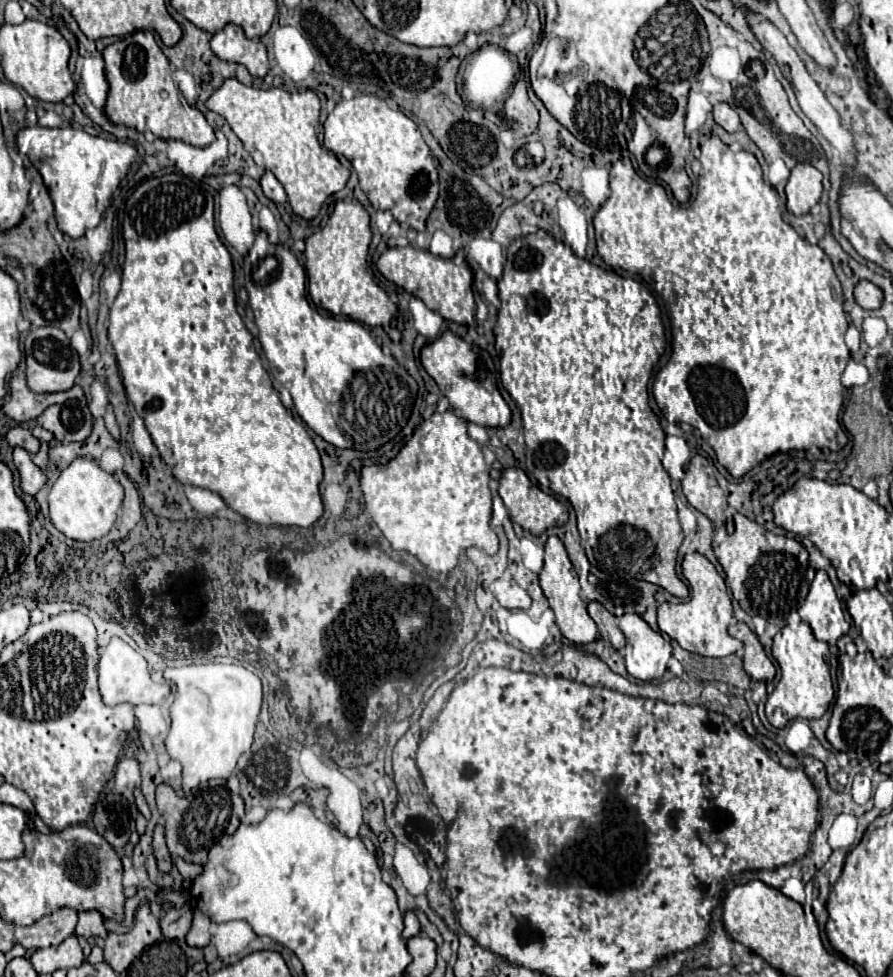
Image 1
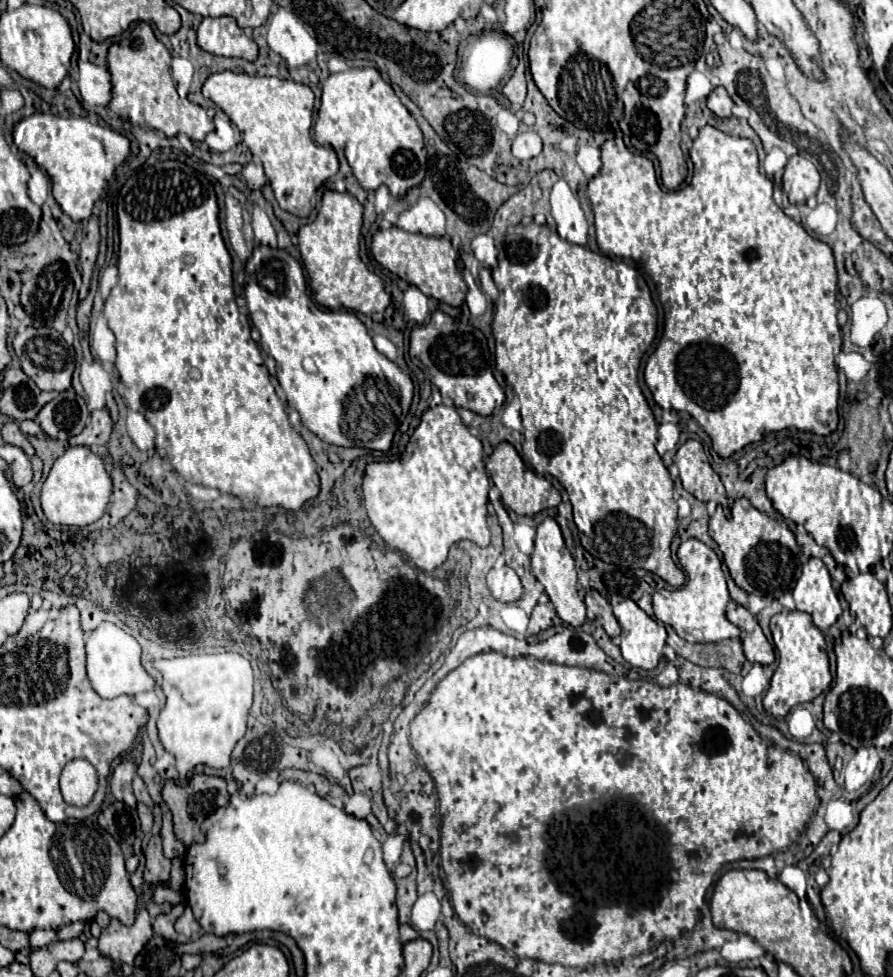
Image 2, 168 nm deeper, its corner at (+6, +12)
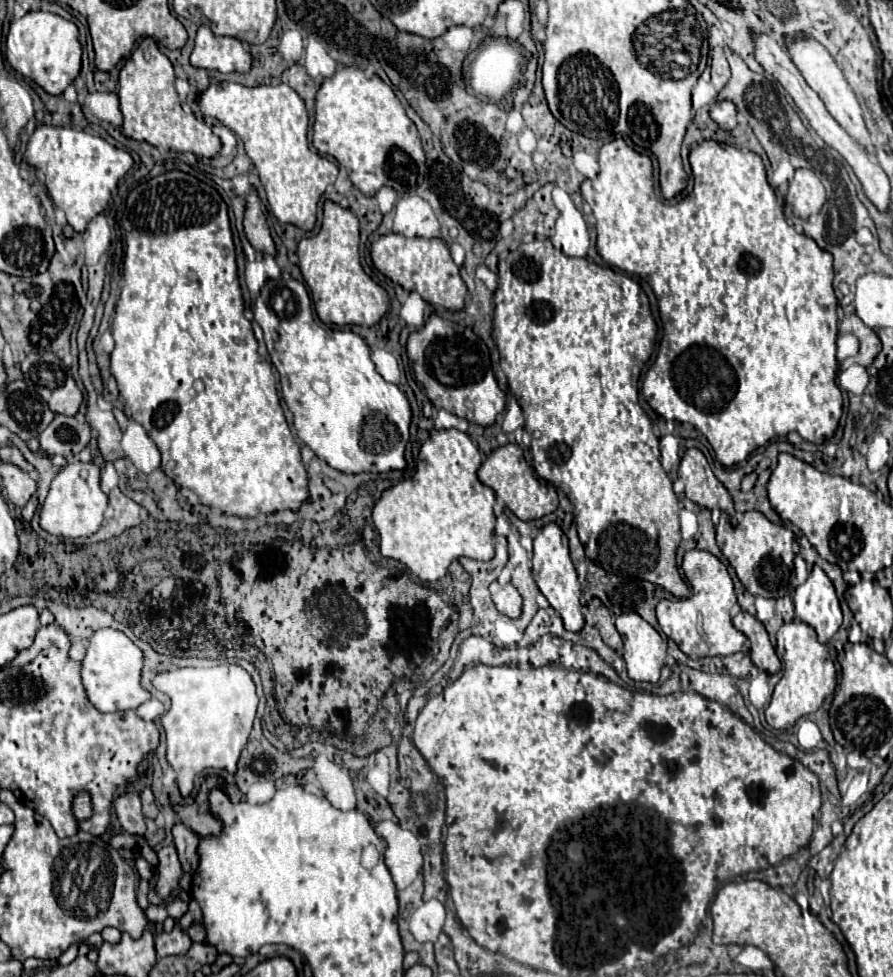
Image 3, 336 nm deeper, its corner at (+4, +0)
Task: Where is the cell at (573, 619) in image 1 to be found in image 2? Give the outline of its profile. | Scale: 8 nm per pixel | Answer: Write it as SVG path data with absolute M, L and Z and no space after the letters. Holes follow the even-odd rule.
M552 517L544 519L538 525L536 547L534 547L534 553L532 553L532 573L544 585L544 591L550 597L550 601L554 603L558 617L564 623L572 625L572 627L580 627L586 621L586 605L584 605L584 599L578 595L578 589L576 589L574 559L572 559L570 551L564 545L564 539L562 539L558 523Z

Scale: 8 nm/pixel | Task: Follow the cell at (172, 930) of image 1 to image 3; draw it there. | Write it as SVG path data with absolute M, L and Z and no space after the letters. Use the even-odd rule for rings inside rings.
M176 925L170 933L158 933L156 935L156 953L158 957L168 957L168 955L184 955L188 953L192 939L180 925Z

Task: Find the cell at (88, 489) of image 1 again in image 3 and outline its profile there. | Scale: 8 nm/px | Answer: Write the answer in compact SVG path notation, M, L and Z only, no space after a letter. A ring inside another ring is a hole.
M70 463L52 481L40 509L40 527L58 537L88 537L100 529L108 497L100 489L100 469L94 463Z

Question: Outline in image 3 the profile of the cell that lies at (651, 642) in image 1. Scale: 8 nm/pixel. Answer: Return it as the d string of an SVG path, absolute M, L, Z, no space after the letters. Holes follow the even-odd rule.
M634 611L618 615L616 617L616 629L618 629L618 633L622 635L622 641L624 641L622 655L624 655L630 679L656 683L660 679L660 669L666 665L666 639Z

